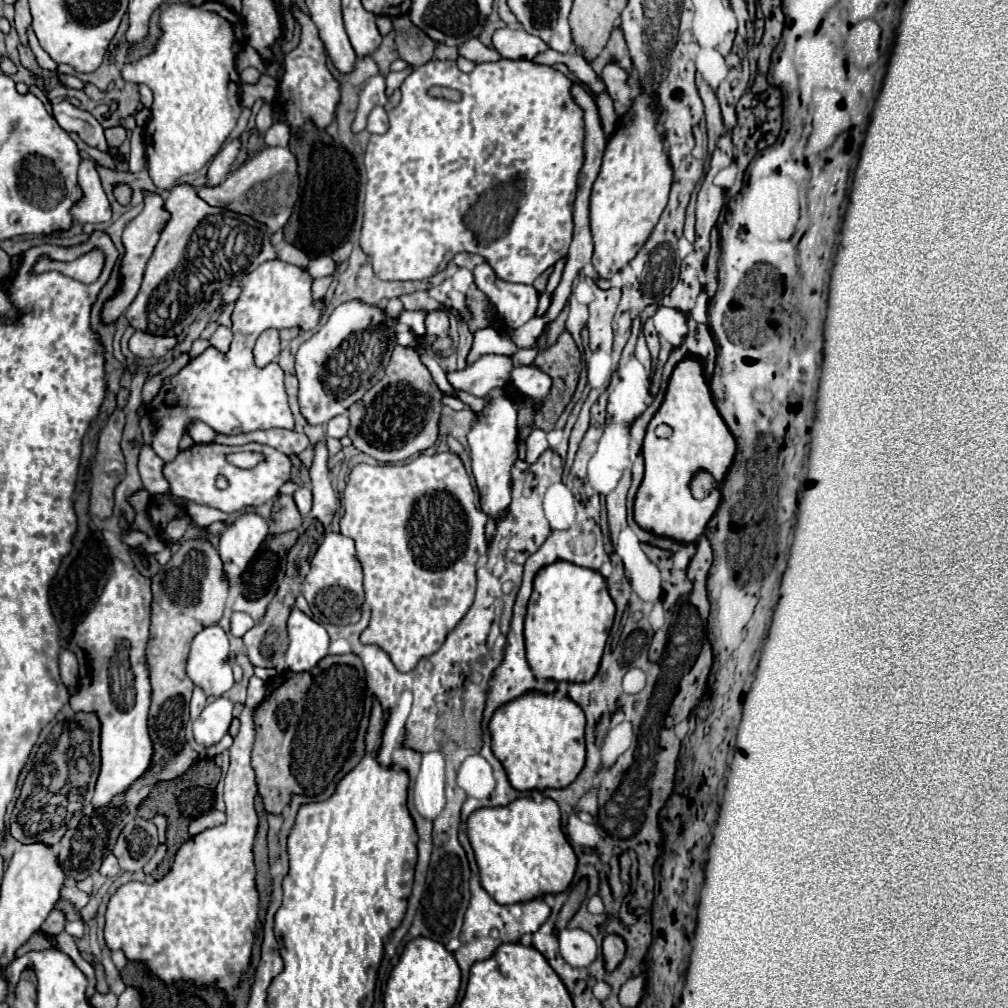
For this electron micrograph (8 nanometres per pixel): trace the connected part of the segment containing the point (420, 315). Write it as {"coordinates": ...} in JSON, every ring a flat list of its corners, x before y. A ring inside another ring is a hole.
{"coordinates":[[404,310,400,316,398,316,398,322,404,322,408,324,412,330,414,330,414,338,416,338,416,352,418,354,426,354,426,348,424,348,424,334,426,334,426,328,424,328,424,318,426,318,428,312,424,310]]}

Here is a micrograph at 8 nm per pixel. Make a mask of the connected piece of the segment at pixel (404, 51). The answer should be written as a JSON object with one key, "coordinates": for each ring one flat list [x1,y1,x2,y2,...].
{"coordinates":[[407,14,392,18,392,24,396,32,396,48,402,60,406,60,412,68,418,68,434,58,436,42,416,28]]}

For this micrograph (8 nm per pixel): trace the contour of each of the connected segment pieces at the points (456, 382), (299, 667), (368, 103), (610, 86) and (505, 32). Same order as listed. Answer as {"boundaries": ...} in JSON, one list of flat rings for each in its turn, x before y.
{"boundaries":[[[484,356,484,360,476,360,474,366,450,372,448,380,454,388,484,398,492,388,504,386,512,370,510,356]],[[292,608,288,616,288,650,286,650,286,668,292,672,306,672,314,668,326,654,330,636,312,618,308,618,298,608]],[[382,74,370,76,360,92,360,104,354,120,354,132,360,132,366,128,366,118,374,106,384,106,386,104,386,78]],[[604,66,602,80,606,84,610,98,614,100,616,114,624,116,624,112,628,110,628,104,632,104,632,88,628,88,626,84,626,70,620,66]],[[500,28,492,36,492,46,508,60,532,60,536,54,544,52,548,46,538,38,524,30]]]}

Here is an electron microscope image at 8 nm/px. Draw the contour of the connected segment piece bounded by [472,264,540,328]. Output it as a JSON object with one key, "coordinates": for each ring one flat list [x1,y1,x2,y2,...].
{"coordinates":[[480,264,472,270,476,286,494,302,500,312,500,320,510,328,524,326,530,318,536,316,540,294,526,284,504,284,496,280,488,264]]}

